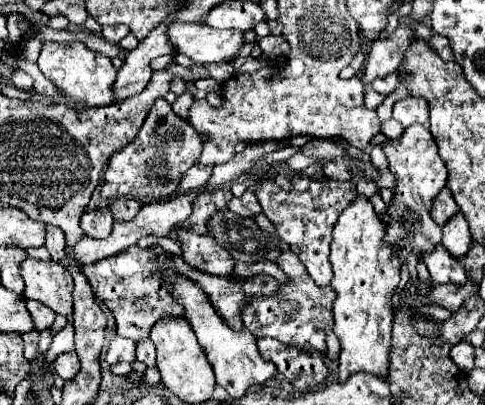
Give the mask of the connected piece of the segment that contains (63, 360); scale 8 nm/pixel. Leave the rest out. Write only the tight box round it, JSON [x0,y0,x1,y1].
[55,354,79,382]

